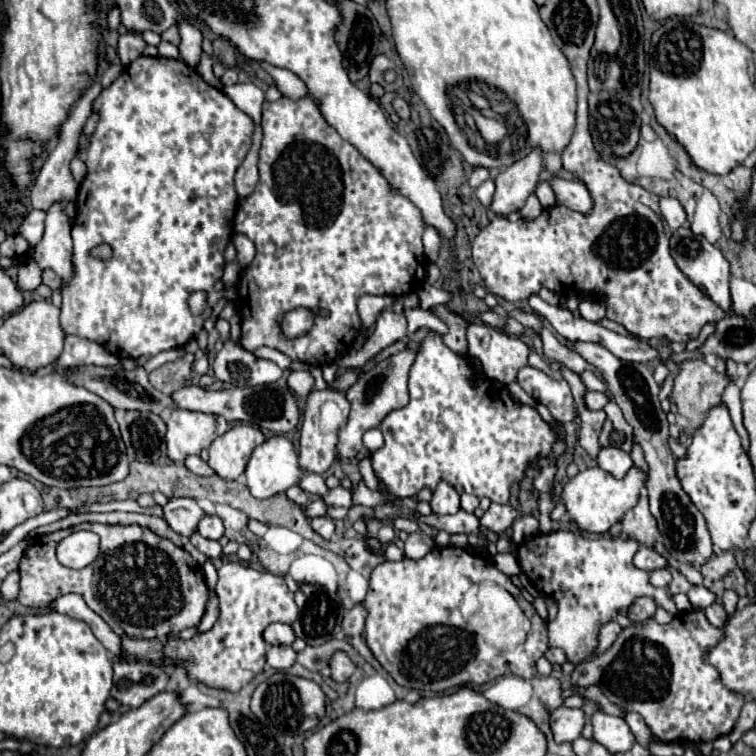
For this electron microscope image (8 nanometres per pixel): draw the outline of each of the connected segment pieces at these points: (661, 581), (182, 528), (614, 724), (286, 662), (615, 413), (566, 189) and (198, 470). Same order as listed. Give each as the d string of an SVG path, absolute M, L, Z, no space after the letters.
M654 570L654 572L650 572L650 582L652 582L652 586L666 588L670 580L672 580L670 570Z
M170 498L164 506L164 520L184 538L190 538L196 532L202 516L204 512L200 512L200 506L192 498Z
M598 710L592 716L592 726L594 726L594 738L600 744L604 744L612 754L628 752L632 744L636 742L624 718L616 718L616 716L610 716Z
M272 646L266 654L266 662L276 670L288 670L296 662L296 652L292 646Z
M610 400L604 406L606 412L606 422L600 434L600 446L616 446L622 448L624 452L630 452L632 448L632 426L624 420L622 410L614 400Z
M554 176L554 178L550 180L550 184L552 184L554 194L556 194L556 198L560 200L560 204L564 204L564 206L570 208L570 210L582 212L582 214L592 212L594 202L592 202L592 196L590 196L588 188L586 188L582 182L568 182L568 180L564 180L564 178Z
M188 456L188 458L184 460L184 466L186 466L190 472L194 472L196 476L212 476L212 474L214 474L212 468L210 468L200 456Z

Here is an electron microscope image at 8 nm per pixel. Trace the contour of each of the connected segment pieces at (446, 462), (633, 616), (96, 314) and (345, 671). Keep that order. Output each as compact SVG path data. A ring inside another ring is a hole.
M418 328L408 336L412 342L418 342L416 360L410 368L408 390L410 402L408 406L390 412L382 420L384 448L372 454L372 468L378 480L398 498L412 498L424 486L436 488L440 480L446 480L456 488L458 494L468 492L478 498L490 498L496 504L508 504L510 486L524 478L528 464L538 458L560 456L566 448L562 440L556 436L556 428L546 424L534 408L520 406L508 398L502 386L492 384L488 378L478 378L476 368L468 362L466 356L454 354L444 342L442 336L430 328Z
M638 598L634 600L634 604L628 608L628 618L634 622L644 622L648 618L654 616L656 612L656 602L652 598Z
M140 56L136 58L130 66L126 66L126 70L120 74L118 80L112 82L110 88L104 88L102 94L96 98L94 102L94 110L100 112L100 122L96 126L96 132L90 138L90 146L80 152L80 158L86 162L88 166L88 174L82 180L80 188L78 188L78 216L74 220L72 226L72 240L74 240L74 276L68 282L62 283L62 306L60 313L60 326L66 334L74 334L86 340L92 340L100 346L104 346L110 354L114 354L116 358L152 358L158 352L164 350L172 350L178 346L184 346L186 342L190 342L200 330L204 320L210 316L214 304L218 300L222 300L222 294L214 290L216 280L222 278L222 270L224 270L224 248L232 236L232 220L236 214L236 206L238 206L238 194L234 188L234 174L238 170L238 166L242 164L242 160L246 158L250 144L252 144L252 132L254 132L254 122L250 116L246 116L242 110L238 110L234 106L234 102L222 92L212 88L210 84L206 84L200 74L196 72L196 68L184 64L182 60L172 60L172 58L150 58L150 56ZM100 244L110 244L114 248L114 254L110 260L100 260L96 256L92 256L92 248L100 246ZM196 290L204 290L208 292L208 308L204 314L200 316L192 316L188 310L188 296Z
M334 652L330 658L330 672L334 682L346 682L352 672L356 670L356 664L344 654L344 652Z

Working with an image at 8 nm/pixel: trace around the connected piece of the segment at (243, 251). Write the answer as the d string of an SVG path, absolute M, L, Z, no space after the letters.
M236 234L234 236L234 246L236 246L236 250L238 250L238 264L242 266L242 268L246 268L252 260L254 260L254 242L248 238L248 236L244 236L244 234Z

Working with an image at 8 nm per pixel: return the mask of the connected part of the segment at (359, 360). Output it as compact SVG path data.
M382 312L376 320L376 328L358 352L350 352L346 362L340 364L342 368L362 368L370 358L380 354L384 348L392 346L394 342L402 340L408 334L406 318L394 312Z

